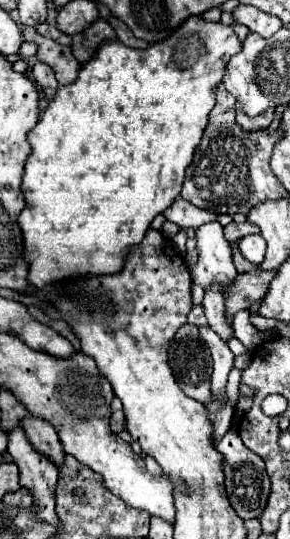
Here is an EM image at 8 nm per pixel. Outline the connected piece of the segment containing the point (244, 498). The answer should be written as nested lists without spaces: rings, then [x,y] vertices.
[[[229,431],[219,443],[215,443],[217,451],[223,455],[223,471],[225,471],[225,489],[227,489],[227,497],[229,503],[233,505],[233,509],[237,511],[237,515],[241,515],[243,519],[257,519],[261,517],[265,505],[267,505],[267,497],[269,497],[269,477],[265,473],[265,463],[259,455],[255,455],[253,451],[249,451],[243,441],[239,439],[237,433]]]

